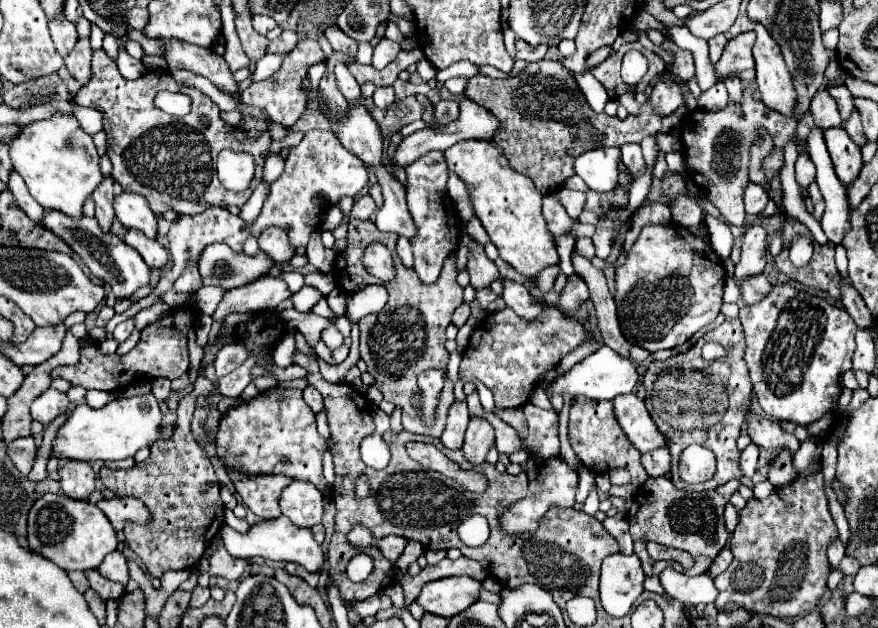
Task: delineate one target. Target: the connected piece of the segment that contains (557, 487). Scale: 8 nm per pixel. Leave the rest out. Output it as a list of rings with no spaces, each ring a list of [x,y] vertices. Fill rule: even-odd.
[[[542,458],[528,459],[525,465],[522,465],[522,471],[528,476],[528,492],[522,500],[516,504],[510,504],[502,514],[500,514],[500,530],[510,536],[530,536],[536,532],[540,526],[542,516],[546,510],[556,504],[560,508],[571,508],[576,502],[576,488],[578,488],[578,472],[566,466],[562,458],[552,458],[552,460],[542,460]],[[570,488],[574,488],[574,496],[570,494]]]

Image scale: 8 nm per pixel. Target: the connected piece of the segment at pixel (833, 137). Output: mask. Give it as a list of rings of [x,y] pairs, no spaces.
[[[844,128],[824,130],[824,140],[826,140],[838,178],[842,180],[842,184],[850,184],[862,168],[860,146],[854,144],[854,140],[848,136]]]

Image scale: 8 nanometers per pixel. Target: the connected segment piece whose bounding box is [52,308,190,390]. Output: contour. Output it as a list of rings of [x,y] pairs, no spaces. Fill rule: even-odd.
[[[176,308],[168,316],[152,322],[142,330],[140,342],[130,350],[126,356],[104,356],[98,350],[98,344],[86,344],[80,352],[80,362],[74,366],[60,366],[52,370],[52,378],[64,378],[72,386],[82,388],[94,388],[94,390],[122,390],[126,384],[134,380],[134,376],[144,378],[158,378],[166,376],[170,380],[182,376],[188,372],[188,348],[186,348],[186,336],[188,336],[188,308]]]

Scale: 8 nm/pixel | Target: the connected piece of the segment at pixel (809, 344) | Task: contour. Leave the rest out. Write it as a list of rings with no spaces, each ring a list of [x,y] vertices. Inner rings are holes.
[[[778,282],[772,286],[772,292],[764,296],[758,304],[740,308],[740,322],[744,326],[746,336],[746,354],[744,360],[750,370],[750,378],[754,384],[756,398],[762,410],[774,420],[790,420],[800,426],[816,422],[826,410],[830,410],[836,396],[842,392],[842,374],[852,368],[854,354],[854,334],[858,326],[844,312],[842,306],[830,304],[826,298],[814,296],[804,290],[796,290],[786,282]],[[792,370],[804,370],[800,382],[792,388]]]

